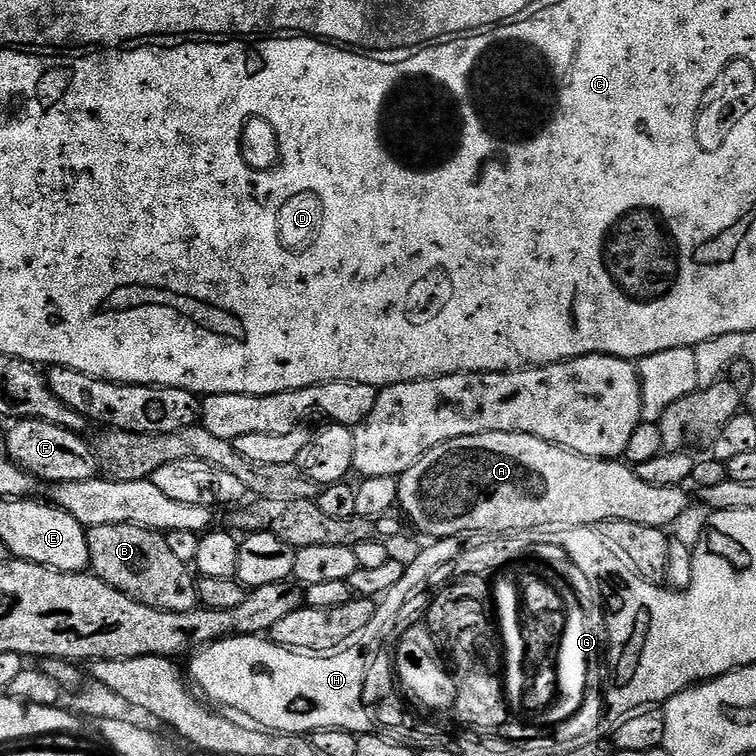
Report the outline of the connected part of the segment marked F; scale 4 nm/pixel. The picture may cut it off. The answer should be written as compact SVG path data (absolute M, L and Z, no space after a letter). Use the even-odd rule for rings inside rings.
M17 420L11 425L12 429L4 436L4 448L7 459L13 460L22 470L26 470L37 481L46 482L51 486L62 482L82 482L83 480L97 479L100 472L100 463L96 457L95 447L84 441L85 437L79 432L71 432L62 426L54 426L54 422L45 420Z

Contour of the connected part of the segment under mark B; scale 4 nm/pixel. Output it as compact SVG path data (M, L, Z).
M115 524L87 529L90 568L99 580L111 582L114 590L159 612L195 612L197 577L166 546L166 535L133 524Z

